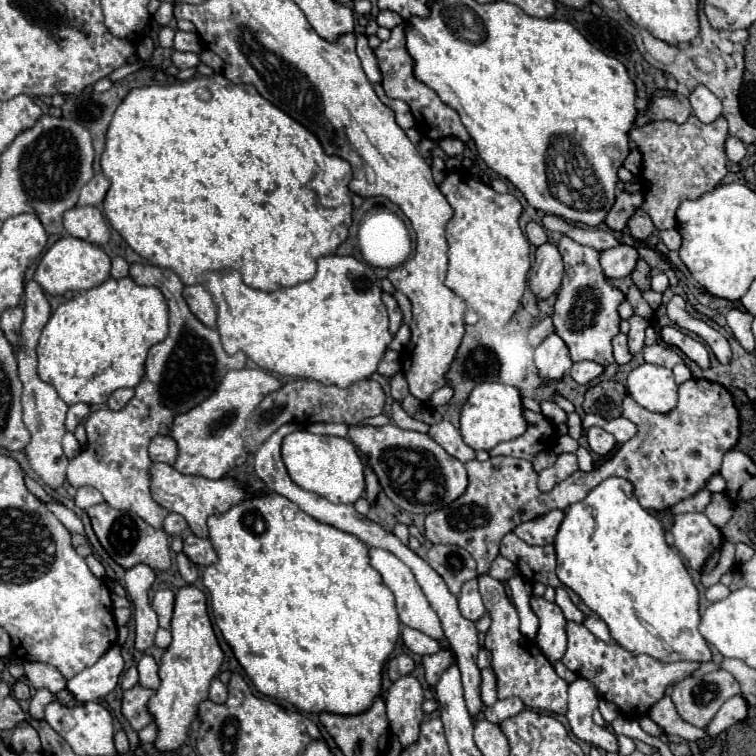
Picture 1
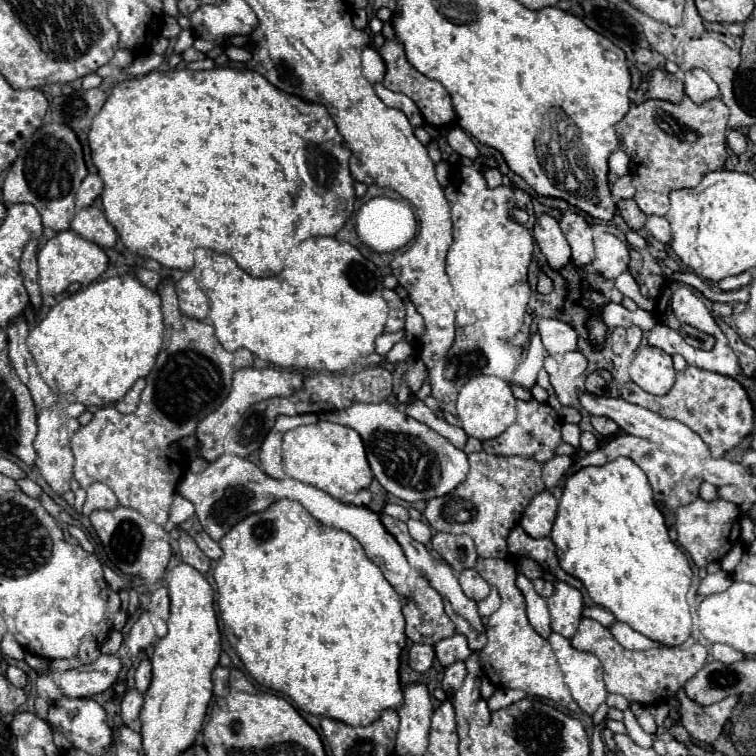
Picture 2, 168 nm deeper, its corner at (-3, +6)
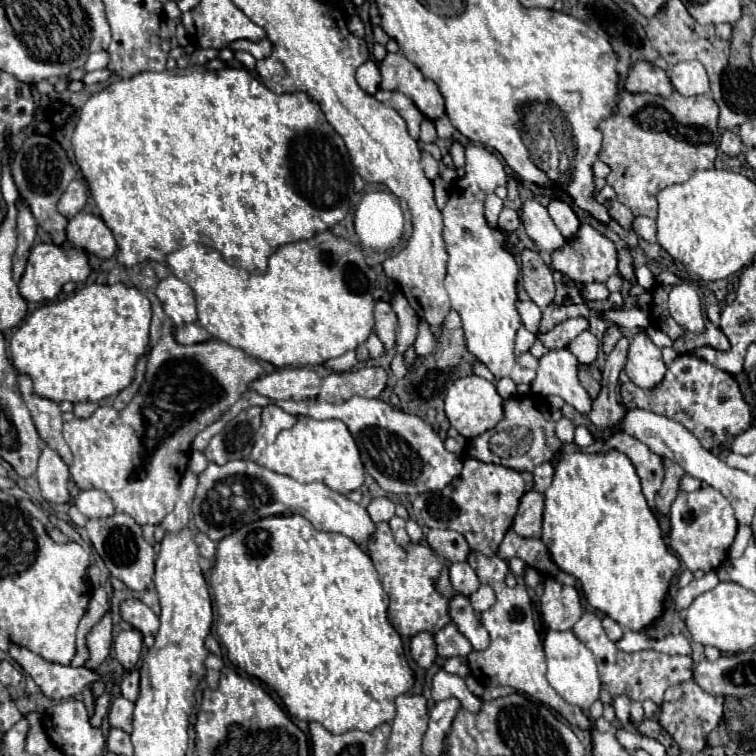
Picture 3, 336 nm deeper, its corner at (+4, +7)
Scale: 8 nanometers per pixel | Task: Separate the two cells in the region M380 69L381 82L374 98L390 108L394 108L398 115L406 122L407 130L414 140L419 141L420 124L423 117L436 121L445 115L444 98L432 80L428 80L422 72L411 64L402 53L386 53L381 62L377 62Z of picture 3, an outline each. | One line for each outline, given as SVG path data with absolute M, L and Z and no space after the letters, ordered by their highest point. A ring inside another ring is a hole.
M386 53L381 62L379 89L400 92L410 98L423 117L436 121L445 115L444 98L432 80L411 64L402 53Z
M381 89L375 92L373 96L382 104L394 108L395 112L398 112L398 115L402 116L402 119L406 122L410 136L419 141L420 124L423 115L410 98L400 92L389 92Z

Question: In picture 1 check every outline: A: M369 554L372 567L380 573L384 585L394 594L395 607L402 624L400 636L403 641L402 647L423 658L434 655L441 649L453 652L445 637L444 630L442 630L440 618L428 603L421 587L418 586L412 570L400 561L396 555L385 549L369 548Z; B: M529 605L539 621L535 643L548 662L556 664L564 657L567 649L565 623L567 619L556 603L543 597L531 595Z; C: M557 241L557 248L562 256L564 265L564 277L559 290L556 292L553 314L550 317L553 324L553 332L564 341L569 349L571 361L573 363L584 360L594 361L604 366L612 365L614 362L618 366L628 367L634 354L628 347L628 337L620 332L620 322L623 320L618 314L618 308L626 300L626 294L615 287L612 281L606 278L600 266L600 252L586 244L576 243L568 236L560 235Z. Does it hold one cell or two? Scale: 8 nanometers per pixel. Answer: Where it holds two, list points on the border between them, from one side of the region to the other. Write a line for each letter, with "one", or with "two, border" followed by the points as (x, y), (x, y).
A: two, border (402, 626), (409, 626), (424, 632), (433, 638), (441, 648)
B: one
C: two, border (620, 332), (611, 341), (615, 361)

